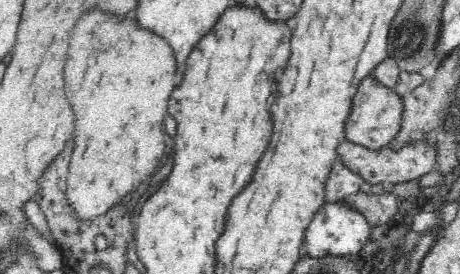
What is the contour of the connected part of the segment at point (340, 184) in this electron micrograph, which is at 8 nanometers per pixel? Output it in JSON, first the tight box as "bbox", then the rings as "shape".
{"bbox":[325,156,364,201],"shape":[[[339,156],[325,181],[325,198],[328,201],[340,201],[349,195],[356,195],[364,181],[362,173],[350,168],[346,160]]]}

